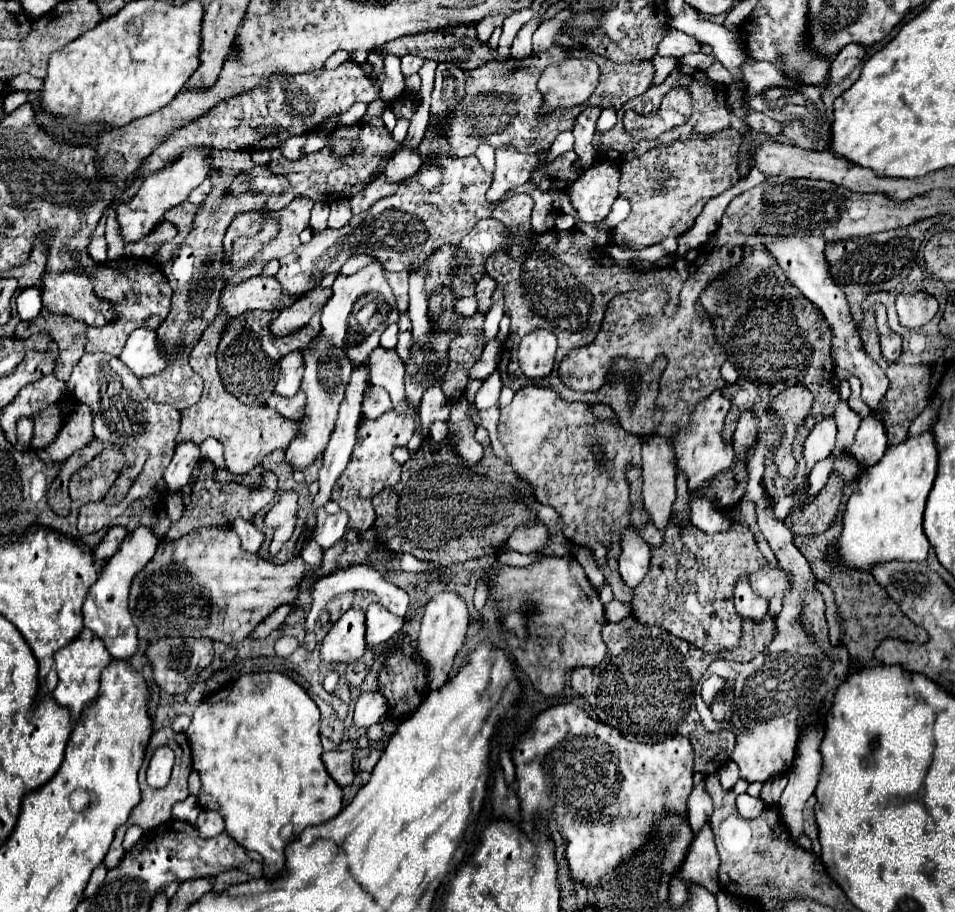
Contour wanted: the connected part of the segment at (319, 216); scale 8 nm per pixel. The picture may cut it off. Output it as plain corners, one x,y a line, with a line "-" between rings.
314,203
311,210
310,225
314,233
324,231
328,225
328,203

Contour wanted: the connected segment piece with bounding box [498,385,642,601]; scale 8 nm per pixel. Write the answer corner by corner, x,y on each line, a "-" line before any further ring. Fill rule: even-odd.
526,385
520,391
514,393
514,401
508,407
500,407
500,431
498,431
498,441
502,443
502,447
508,453
510,465
512,469
524,477
528,483
532,483
536,497
542,505
550,505
554,507
564,521
564,535
582,545
588,547
590,551
598,551
600,545
606,547
608,553
594,553
594,559
598,563
598,567
604,571
606,581
612,585
614,589
614,597
618,601
628,601
632,599
632,589
624,587
620,573
618,573
618,557
616,557
616,543
620,543
618,535
624,527
630,525
630,515
628,515
628,483
624,477
626,465
634,463
640,465
640,443
636,435
626,433
624,429
620,429
620,425
616,421
600,421
592,415
590,407
586,403
568,403
564,399
558,397
558,393
554,393
548,387
534,387
534,385
-
590,445
600,445
606,453
606,467
598,465

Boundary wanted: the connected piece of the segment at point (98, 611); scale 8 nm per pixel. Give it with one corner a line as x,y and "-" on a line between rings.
138,527
136,531
128,533
126,539
122,541
120,549
112,555
108,565
102,569
98,581
90,587
86,603
82,607
84,625
88,629
92,629
94,635
98,635
104,641
106,649
110,651
110,655
116,661
128,661
138,649
136,625
132,623
132,617
128,611
128,589
130,589
134,575
138,571
142,571
144,565
154,557
158,543
160,543
160,539
154,537
154,533
150,533
150,529
146,529
146,527

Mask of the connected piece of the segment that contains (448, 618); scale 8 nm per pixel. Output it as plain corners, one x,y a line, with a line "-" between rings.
442,591
438,595
434,595
426,609
424,609
424,617
422,617
422,625
420,625
420,635
418,635
418,647
416,651
420,653
420,657
424,659
426,667
428,667
428,679
430,679
430,689
438,689
450,675
450,665
454,663
456,653
460,651
464,637
466,637
466,629
468,629
468,605
462,599
462,595
458,593
450,593
450,591

